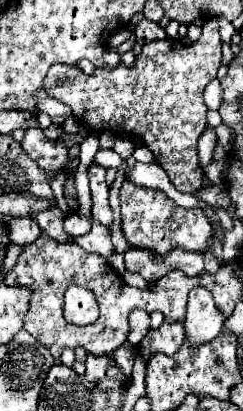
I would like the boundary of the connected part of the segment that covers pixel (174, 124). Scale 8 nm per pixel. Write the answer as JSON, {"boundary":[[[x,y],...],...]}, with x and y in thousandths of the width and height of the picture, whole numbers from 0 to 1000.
{"boundary":[[[868,41],[835,56],[835,85],[794,109],[753,109],[737,95],[663,95],[588,109],[588,124],[556,139],[547,163],[481,158],[473,168],[391,168],[366,187],[325,163],[218,158],[185,207],[202,226],[243,246],[267,246],[300,265],[300,285],[374,328],[457,324],[473,333],[523,333],[539,343],[580,343],[605,363],[638,372],[638,392],[687,416],[712,450],[753,470],[802,470],[835,445],[835,411],[819,406],[811,343],[852,309],[852,260],[835,251],[835,221],[868,192],[885,192],[909,158],[909,95],[901,95],[901,46]]]}

